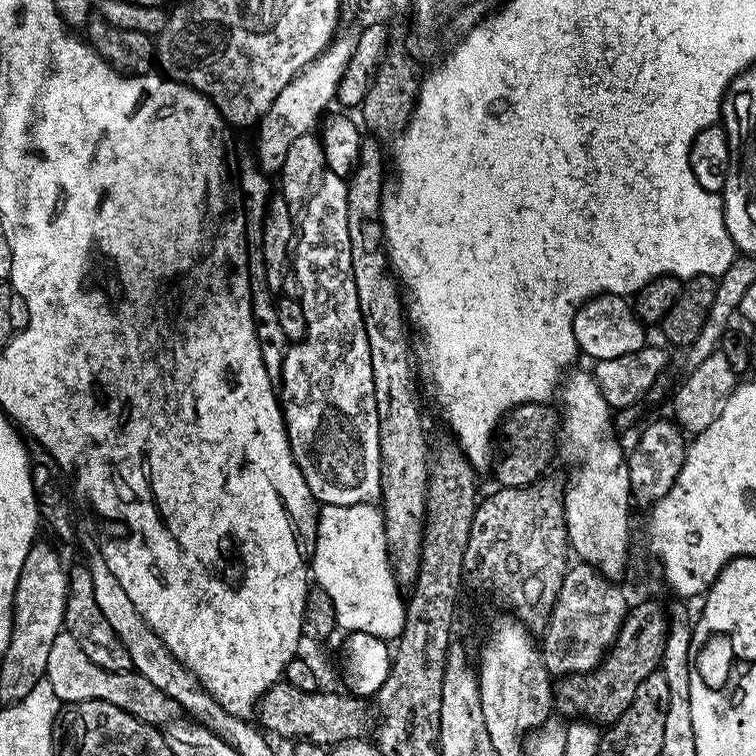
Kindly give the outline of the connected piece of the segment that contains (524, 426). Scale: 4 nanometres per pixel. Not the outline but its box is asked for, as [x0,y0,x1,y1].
[494,404,562,488]

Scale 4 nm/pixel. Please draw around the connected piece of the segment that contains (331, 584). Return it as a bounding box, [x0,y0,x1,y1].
[310,502,406,642]

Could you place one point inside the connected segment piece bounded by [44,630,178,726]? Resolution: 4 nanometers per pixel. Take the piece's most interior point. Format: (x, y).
(75, 678)

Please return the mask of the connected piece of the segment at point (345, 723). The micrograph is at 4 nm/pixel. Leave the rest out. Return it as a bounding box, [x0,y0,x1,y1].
[258,682,368,746]

